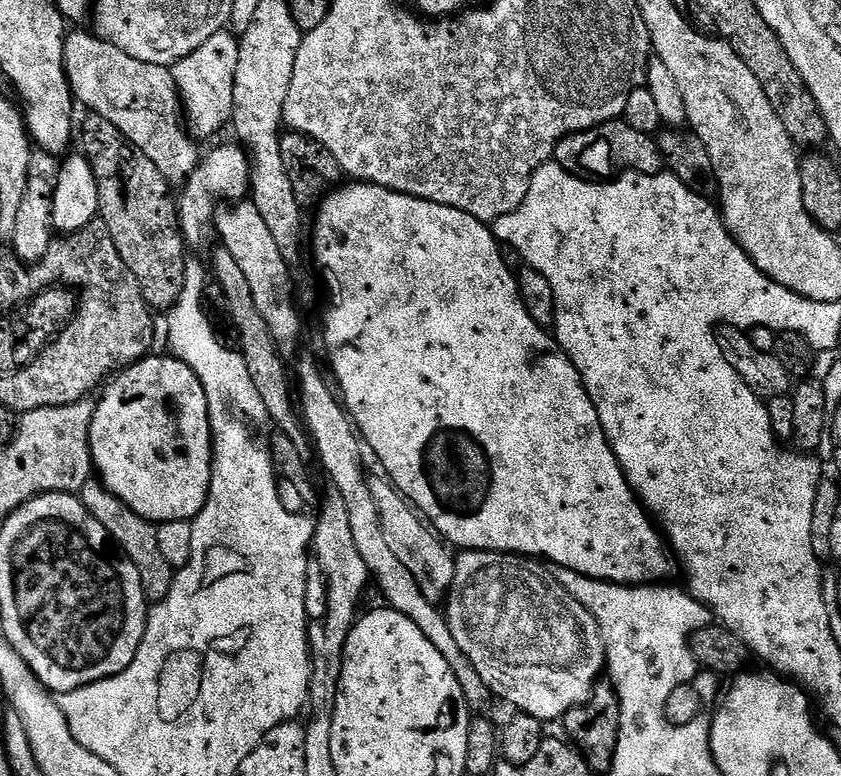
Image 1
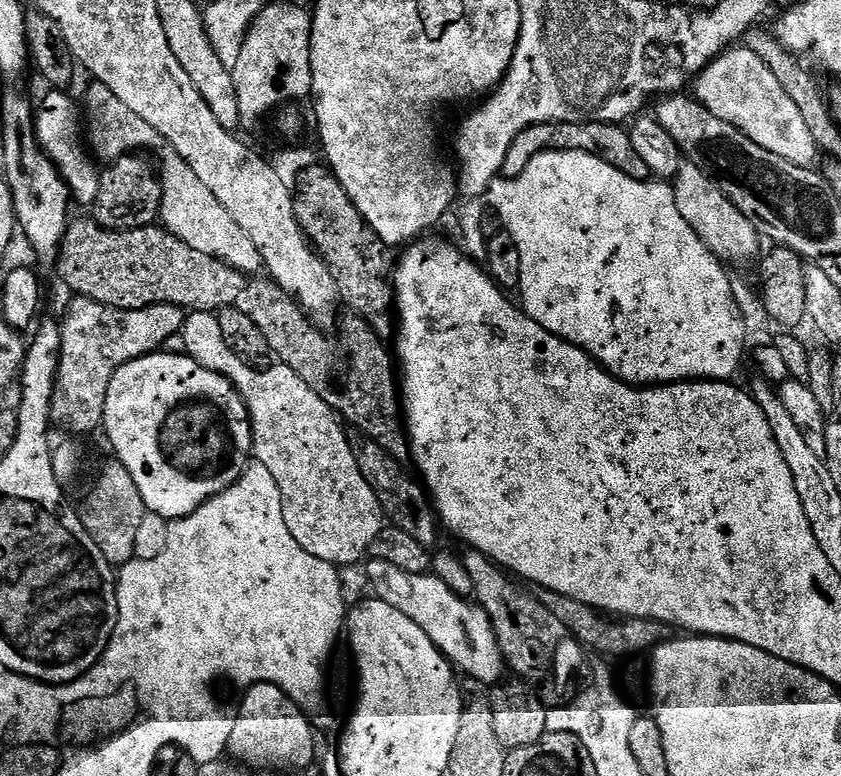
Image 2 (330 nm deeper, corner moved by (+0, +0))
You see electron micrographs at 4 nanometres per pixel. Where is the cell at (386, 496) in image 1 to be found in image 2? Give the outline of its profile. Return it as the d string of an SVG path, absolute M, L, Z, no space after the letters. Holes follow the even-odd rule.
M192 312L185 319L182 329L184 352L197 360L206 370L214 370L222 374L238 390L242 402L246 402L248 417L252 423L252 450L255 463L266 466L270 470L274 482L278 482L278 490L282 490L282 518L286 518L286 530L294 534L294 542L302 546L314 558L322 558L322 562L343 566L356 564L365 559L366 551L371 549L374 538L380 536L386 526L381 503L374 495L374 490L362 478L358 470L358 462L354 462L354 454L350 450L348 432L334 409L326 406L302 378L286 365L276 362L271 368L252 368L230 346L226 346L226 338L222 338L222 326L219 315L211 312Z

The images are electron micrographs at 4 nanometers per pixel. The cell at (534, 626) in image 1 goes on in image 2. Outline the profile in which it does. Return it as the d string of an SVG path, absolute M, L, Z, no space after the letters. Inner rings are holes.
M369 559L367 564L368 584L376 591L373 593L394 606L394 610L402 610L406 618L422 626L430 642L434 642L437 650L447 656L459 671L461 668L464 671L462 673L484 686L495 685L503 677L500 675L506 672L506 661L496 642L490 618L479 604L450 590L447 580L440 580L435 574L410 574L381 559Z

